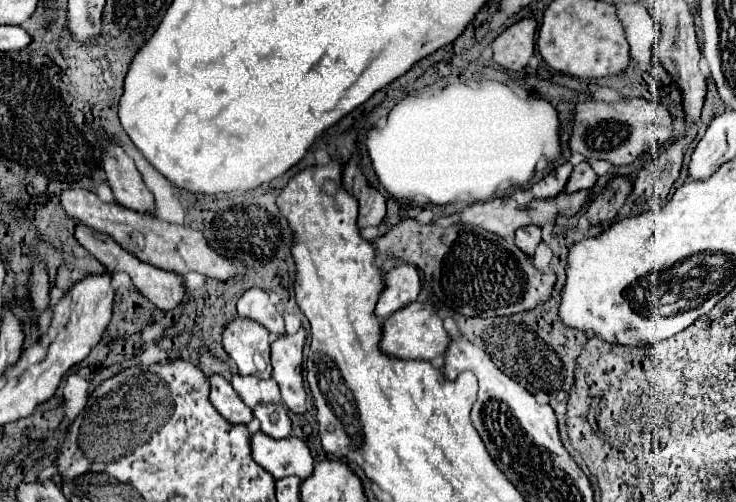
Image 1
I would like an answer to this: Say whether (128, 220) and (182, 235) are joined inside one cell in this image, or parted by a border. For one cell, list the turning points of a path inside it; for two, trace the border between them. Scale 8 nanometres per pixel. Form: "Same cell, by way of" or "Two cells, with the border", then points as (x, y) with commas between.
Same cell, by way of (156, 228)

